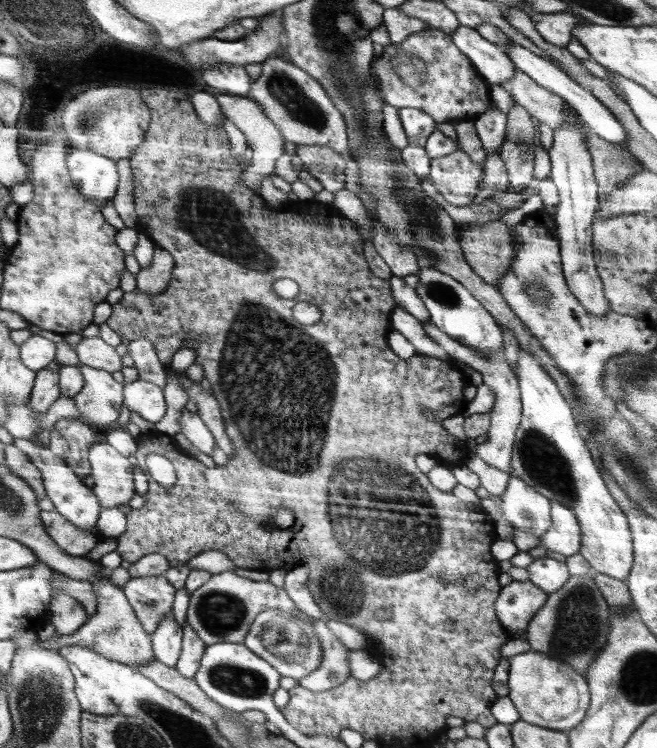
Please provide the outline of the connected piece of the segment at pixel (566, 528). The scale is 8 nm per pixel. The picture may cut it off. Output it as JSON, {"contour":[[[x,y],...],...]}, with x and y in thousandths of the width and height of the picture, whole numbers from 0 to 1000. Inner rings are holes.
{"contour":[[[839,670],[837,706],[822,718],[831,734],[868,745],[884,737],[886,706],[880,690],[861,674]]]}

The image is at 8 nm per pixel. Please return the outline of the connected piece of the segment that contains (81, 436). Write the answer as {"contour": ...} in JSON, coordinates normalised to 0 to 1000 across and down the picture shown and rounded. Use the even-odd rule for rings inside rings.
{"contour":[[[110,559],[91,563],[84,572],[107,595],[108,604],[99,614],[107,626],[129,640],[142,635],[142,620],[135,612],[137,602],[143,595],[155,592],[155,583],[148,572],[122,560]]]}

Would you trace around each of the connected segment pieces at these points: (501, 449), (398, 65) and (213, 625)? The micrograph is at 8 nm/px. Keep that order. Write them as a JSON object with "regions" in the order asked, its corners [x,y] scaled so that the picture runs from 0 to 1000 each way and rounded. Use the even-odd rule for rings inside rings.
{"regions":[[[[651,426],[642,430],[648,449],[653,449],[670,465],[674,465],[685,477],[691,481],[702,481],[711,489],[728,495],[735,503],[735,511],[743,513],[753,524],[755,535],[752,544],[746,548],[746,572],[741,578],[743,586],[734,594],[725,596],[725,602],[718,602],[720,608],[726,608],[740,620],[753,623],[776,635],[776,618],[779,615],[779,602],[785,588],[785,576],[793,564],[793,524],[790,520],[790,511],[785,501],[781,500],[779,493],[769,485],[766,465],[750,473],[732,473],[718,468],[708,460],[700,460],[677,444],[673,444],[658,429]]],[[[650,37],[642,43],[632,41],[607,57],[586,60],[583,71],[569,86],[569,100],[575,100],[578,106],[578,127],[589,142],[635,144],[653,152],[664,164],[673,164],[685,162],[685,158],[706,158],[706,155],[734,152],[746,144],[740,112],[721,91],[717,80],[694,64],[682,44]]],[[[356,763],[324,767],[301,789],[289,793],[288,833],[312,862],[356,857],[368,860],[384,840],[384,832],[397,818],[426,814],[460,830],[478,828],[457,817],[441,801],[432,785],[425,786],[411,777],[387,777]]]]}

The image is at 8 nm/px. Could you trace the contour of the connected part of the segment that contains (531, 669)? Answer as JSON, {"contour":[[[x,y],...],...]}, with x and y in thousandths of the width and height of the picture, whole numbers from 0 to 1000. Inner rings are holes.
{"contour":[[[807,869],[776,878],[773,928],[791,960],[825,973],[866,979],[890,960],[901,941],[895,909],[866,888]]]}

